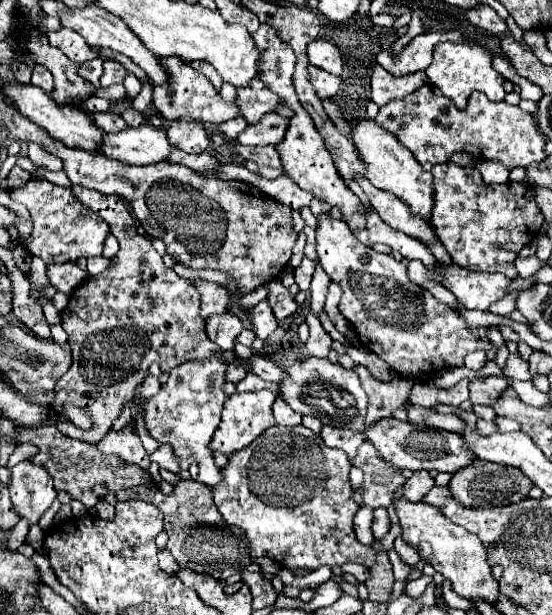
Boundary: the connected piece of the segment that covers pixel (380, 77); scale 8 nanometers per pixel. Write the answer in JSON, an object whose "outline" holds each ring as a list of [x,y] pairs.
{"outline":[[[375,64],[373,74],[371,74],[371,100],[375,104],[383,106],[391,100],[409,96],[411,92],[419,90],[423,84],[427,84],[425,72],[415,72],[415,74],[409,74],[409,76],[395,78],[383,66]]]}

